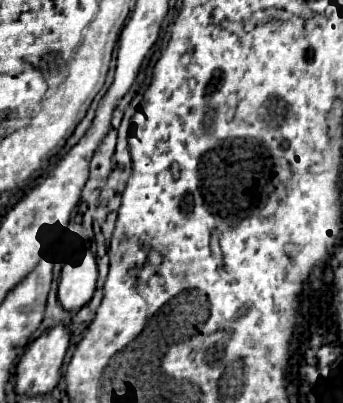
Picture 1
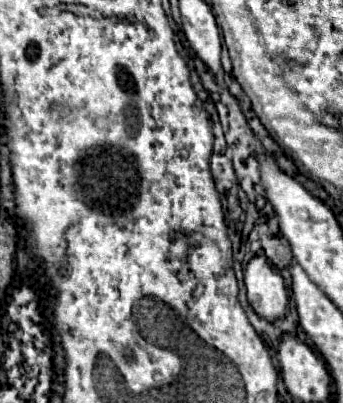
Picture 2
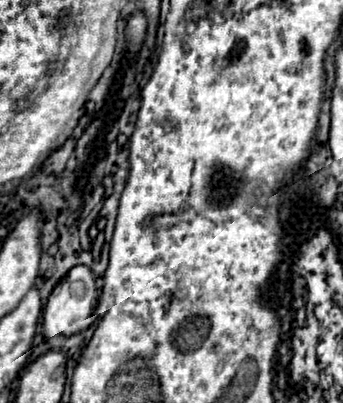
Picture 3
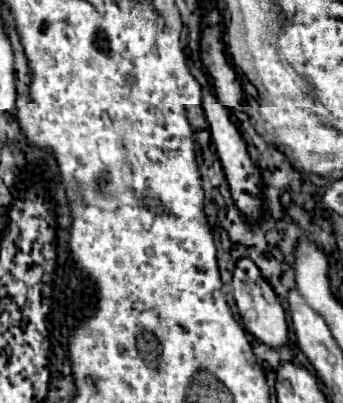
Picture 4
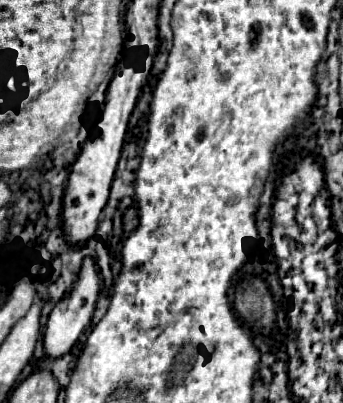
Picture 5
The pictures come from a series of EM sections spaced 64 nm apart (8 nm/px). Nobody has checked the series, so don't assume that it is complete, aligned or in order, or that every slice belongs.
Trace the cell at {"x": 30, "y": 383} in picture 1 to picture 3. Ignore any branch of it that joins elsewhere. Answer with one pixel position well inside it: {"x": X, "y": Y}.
{"x": 42, "y": 384}

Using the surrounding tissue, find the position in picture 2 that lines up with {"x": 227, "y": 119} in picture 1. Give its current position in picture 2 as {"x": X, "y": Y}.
{"x": 115, "y": 119}

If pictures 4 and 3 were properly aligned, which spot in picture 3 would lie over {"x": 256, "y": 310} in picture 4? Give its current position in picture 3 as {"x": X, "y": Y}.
{"x": 71, "y": 315}

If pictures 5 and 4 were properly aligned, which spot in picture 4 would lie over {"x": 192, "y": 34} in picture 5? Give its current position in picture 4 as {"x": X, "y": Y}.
{"x": 159, "y": 35}

